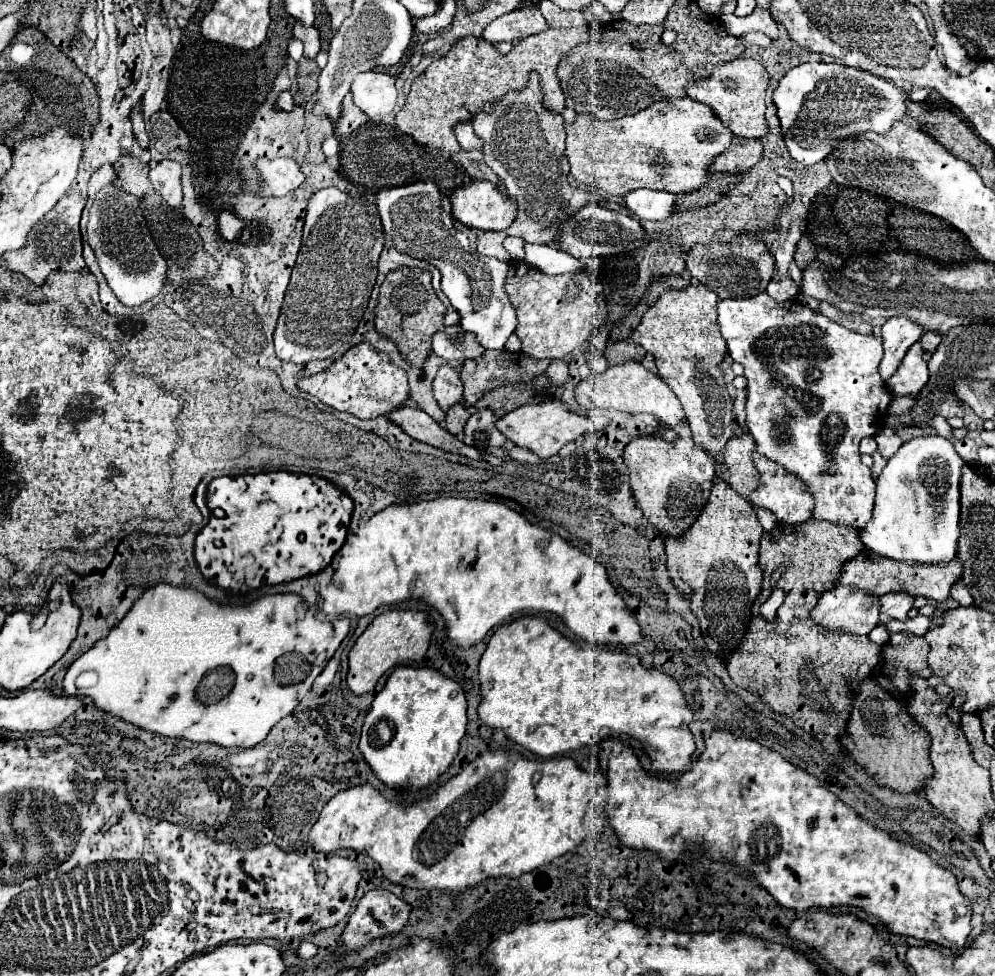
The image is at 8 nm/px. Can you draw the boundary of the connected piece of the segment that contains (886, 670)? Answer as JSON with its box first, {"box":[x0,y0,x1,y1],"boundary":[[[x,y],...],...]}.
{"box":[872,632,932,702],"boundary":[[[908,632],[892,634],[882,646],[880,664],[872,670],[872,676],[900,702],[910,694],[910,678],[914,674],[930,678],[932,670],[928,666],[930,646],[926,638]]]}

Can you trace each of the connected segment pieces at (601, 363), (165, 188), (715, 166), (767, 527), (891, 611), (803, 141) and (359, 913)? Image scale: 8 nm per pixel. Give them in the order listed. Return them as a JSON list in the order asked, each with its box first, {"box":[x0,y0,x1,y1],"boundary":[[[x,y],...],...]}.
[{"box":[584,346,608,374],"boundary":[[[590,346],[584,354],[586,354],[588,366],[592,368],[592,372],[600,374],[600,372],[604,372],[604,370],[608,368],[608,362],[606,362],[606,358],[604,358],[604,354],[602,354],[600,350],[596,350],[596,348],[592,348],[592,346]]]},{"box":[150,160,182,208],"boundary":[[[160,160],[150,164],[150,182],[162,194],[164,202],[172,208],[182,206],[180,174],[182,174],[182,168],[174,160]]]},{"box":[710,136,762,172],"boundary":[[[734,136],[734,142],[730,142],[728,150],[724,150],[722,156],[714,158],[710,164],[710,172],[744,172],[750,166],[754,166],[762,158],[762,144],[758,140],[746,140]]]},{"box":[755,508,777,532],"boundary":[[[763,508],[759,509],[761,510],[758,510],[758,512],[755,510],[758,519],[763,527],[763,530],[769,532],[770,530],[772,530],[772,528],[774,528],[774,526],[776,526],[777,519],[769,510]]]},{"box":[880,592,914,620],"boundary":[[[890,592],[880,596],[880,614],[904,620],[908,618],[908,610],[912,608],[912,604],[914,604],[914,596],[906,592]]]},{"box":[772,62,914,166],"boundary":[[[808,62],[792,68],[772,94],[788,154],[804,166],[824,160],[848,136],[866,130],[884,134],[896,120],[906,118],[906,100],[914,98],[912,90],[898,88],[866,70],[824,62]]]},{"box":[342,890,410,950],"boundary":[[[370,890],[360,900],[356,912],[342,934],[346,950],[370,944],[376,938],[400,932],[408,924],[410,906],[388,890]]]}]

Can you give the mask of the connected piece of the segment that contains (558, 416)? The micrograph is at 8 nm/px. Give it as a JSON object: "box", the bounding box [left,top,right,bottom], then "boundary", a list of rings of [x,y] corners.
{"box":[496,400,610,458],"boundary":[[[548,400],[548,402],[542,402],[542,404],[524,404],[524,406],[508,412],[506,416],[502,416],[496,422],[498,430],[506,438],[510,438],[516,446],[530,448],[540,458],[554,456],[554,454],[558,454],[558,450],[564,444],[568,444],[568,442],[572,442],[578,436],[588,434],[588,432],[602,432],[608,424],[610,424],[610,418],[608,416],[596,416],[596,418],[580,416],[576,412],[566,410],[560,400]]]}

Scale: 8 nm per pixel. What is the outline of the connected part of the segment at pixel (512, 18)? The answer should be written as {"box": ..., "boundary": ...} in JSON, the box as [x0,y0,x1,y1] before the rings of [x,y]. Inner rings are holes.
{"box":[482,6,548,44],"boundary":[[[532,6],[532,8],[518,8],[516,12],[498,16],[486,26],[486,32],[482,36],[488,42],[498,44],[498,42],[514,42],[516,38],[526,38],[546,28],[548,28],[546,20],[542,18],[538,6]]]}

